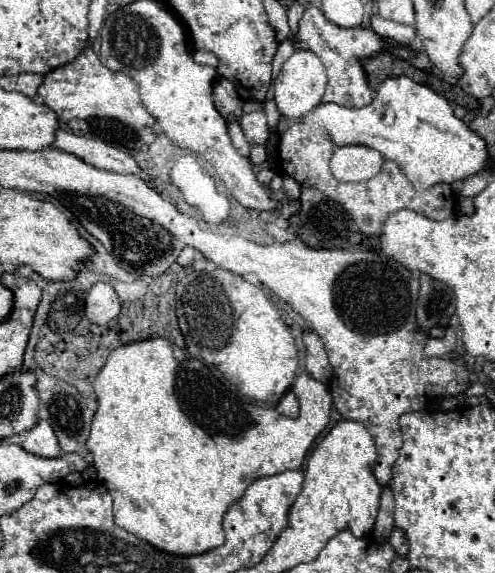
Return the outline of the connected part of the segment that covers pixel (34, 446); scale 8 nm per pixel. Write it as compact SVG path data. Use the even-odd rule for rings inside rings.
M46 420L38 422L32 430L22 434L20 446L24 450L28 450L30 454L36 454L36 456L42 456L42 458L56 458L56 456L60 456L58 440L56 440L54 430L50 428L50 424Z

